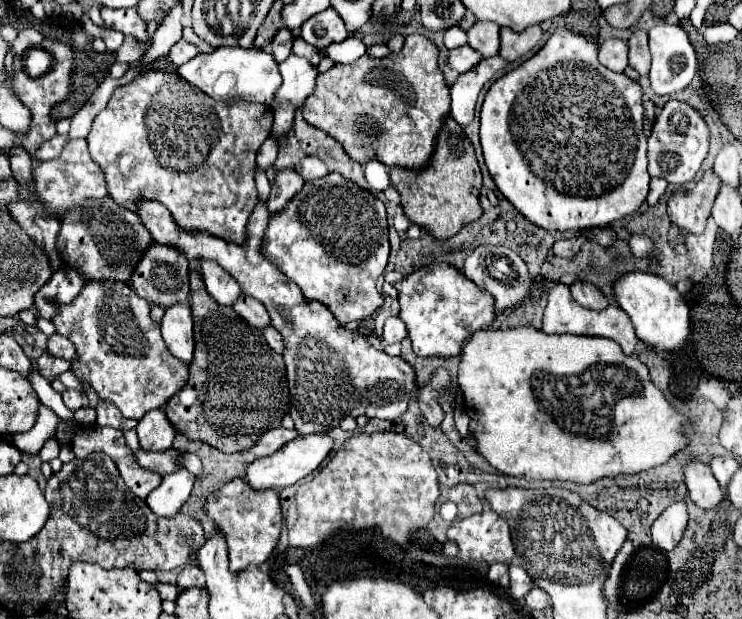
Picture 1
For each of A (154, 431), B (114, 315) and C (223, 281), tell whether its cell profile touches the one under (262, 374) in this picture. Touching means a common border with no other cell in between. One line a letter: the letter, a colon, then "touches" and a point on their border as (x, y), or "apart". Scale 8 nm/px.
A: touches (169, 421)
B: touches (188, 374)
C: touches (207, 290)

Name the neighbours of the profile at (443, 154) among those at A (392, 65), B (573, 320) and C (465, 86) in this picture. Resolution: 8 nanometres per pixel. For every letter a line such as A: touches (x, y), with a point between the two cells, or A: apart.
A: touches (431, 155)
B: apart
C: touches (456, 121)

